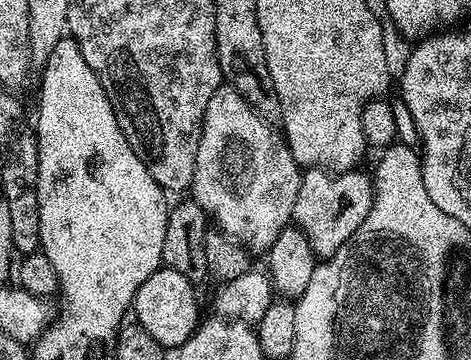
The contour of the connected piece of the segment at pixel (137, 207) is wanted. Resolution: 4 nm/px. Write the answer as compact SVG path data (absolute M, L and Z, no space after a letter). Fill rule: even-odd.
M65 35L54 47L50 59L42 71L44 77L40 81L40 114L34 117L36 142L38 143L38 223L40 224L40 249L44 254L47 268L56 272L56 281L60 284L62 305L72 305L72 329L88 329L88 337L94 331L114 331L118 334L124 312L133 308L136 292L150 275L162 265L162 239L166 239L166 219L170 208L166 191L146 171L142 159L126 143L126 135L122 135L122 127L118 127L118 119L114 115L114 107L110 107L110 99L106 99L106 91L102 91L102 83L98 83L98 75L86 67L86 59L82 59L82 51L71 35Z

